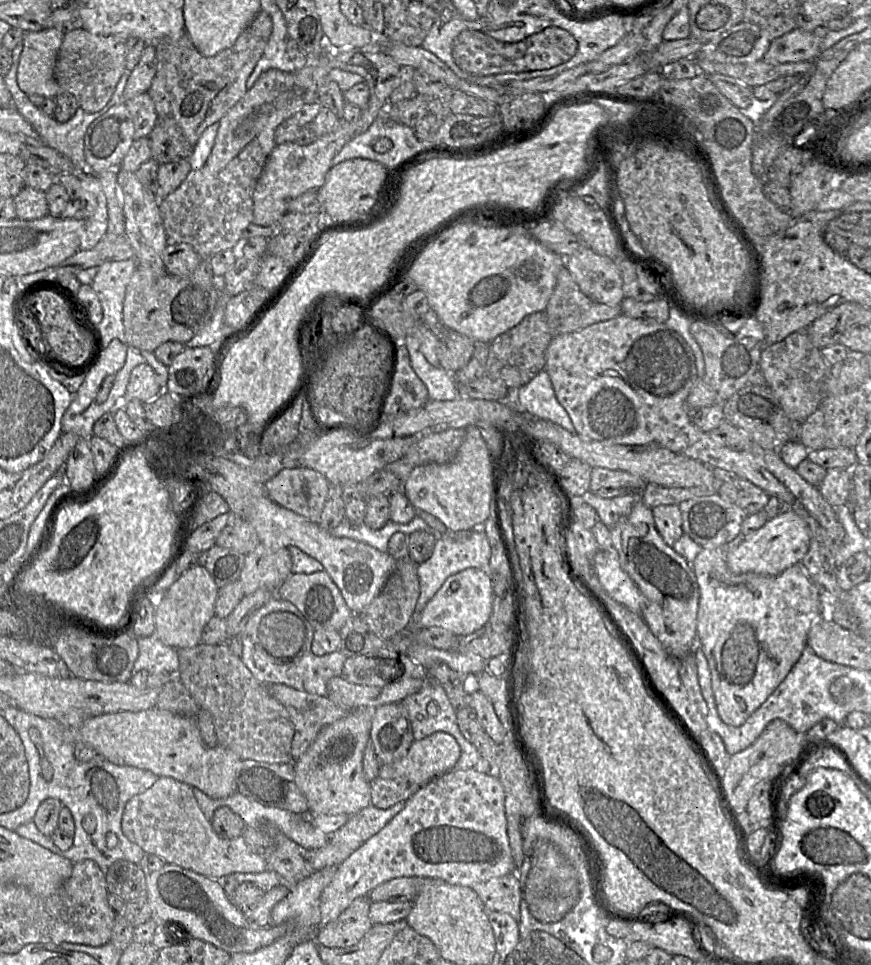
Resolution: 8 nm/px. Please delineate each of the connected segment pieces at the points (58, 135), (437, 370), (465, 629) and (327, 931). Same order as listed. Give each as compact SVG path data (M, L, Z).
M22 44L17 45L12 52L12 65L9 72L3 77L4 82L10 91L13 99L13 106L35 129L38 135L42 138L44 143L57 150L58 152L65 155L73 163L76 173L88 172L87 162L84 154L84 138L87 129L97 118L99 118L103 113L105 113L110 107L124 103L124 90L126 87L127 80L129 78L130 72L126 71L120 78L115 92L109 101L109 103L102 110L90 113L86 112L81 108L78 108L74 116L67 122L59 122L53 116L47 115L45 112L40 110L35 106L29 99L29 96L24 93L17 84L17 68L19 64L19 59L22 51Z
M407 336L402 343L409 352L414 372L427 388L429 400L447 401L459 397L454 375L442 367L434 367L427 361L420 351L418 338Z
M468 568L446 579L427 602L419 618L421 627L440 627L457 636L471 634L489 622L492 613L492 577L487 569Z
M368 895L357 897L336 919L319 929L315 939L318 945L342 948L357 944L374 925L369 918L371 903Z

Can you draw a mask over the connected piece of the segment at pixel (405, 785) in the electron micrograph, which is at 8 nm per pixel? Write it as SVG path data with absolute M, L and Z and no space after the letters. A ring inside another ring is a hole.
M378 776L370 782L370 787L370 804L376 808L388 809L398 802L406 802L422 786L409 781L384 779Z

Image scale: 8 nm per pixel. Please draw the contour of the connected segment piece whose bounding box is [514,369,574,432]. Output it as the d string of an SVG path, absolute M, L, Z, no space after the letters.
M546 369L540 371L530 382L514 390L518 407L530 415L549 420L574 432L573 423L565 408L556 398L550 376Z

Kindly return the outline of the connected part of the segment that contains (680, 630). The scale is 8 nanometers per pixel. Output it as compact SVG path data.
M641 500L637 501L631 512L610 527L612 546L619 554L621 567L636 584L646 599L642 617L651 632L664 649L676 658L684 658L694 651L697 642L697 611L699 604L699 585L692 565L673 547L669 546L656 529L652 508Z

